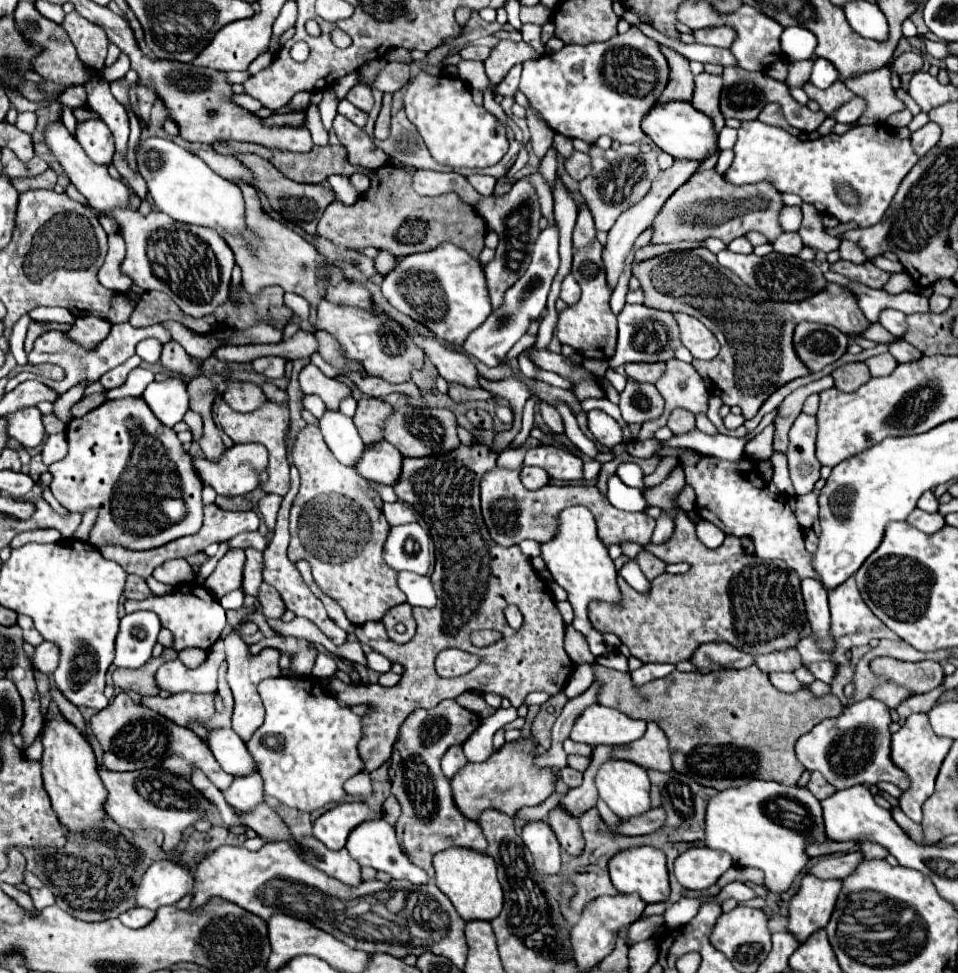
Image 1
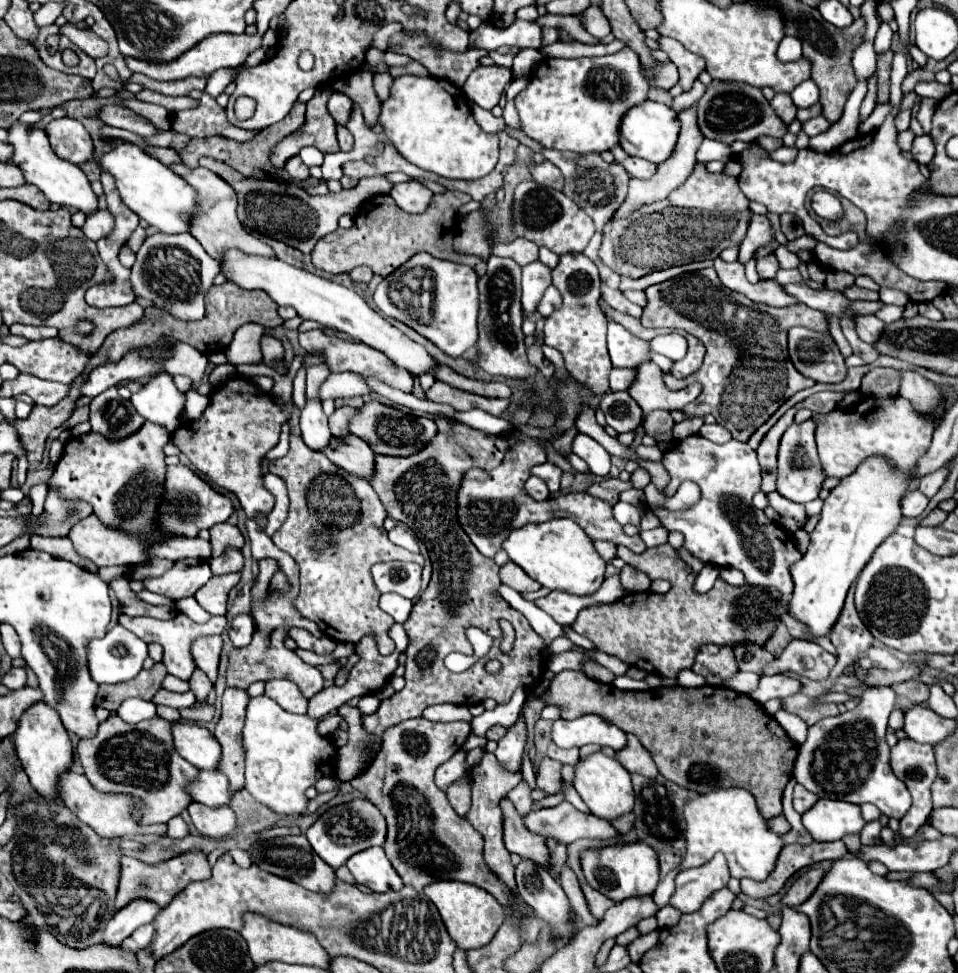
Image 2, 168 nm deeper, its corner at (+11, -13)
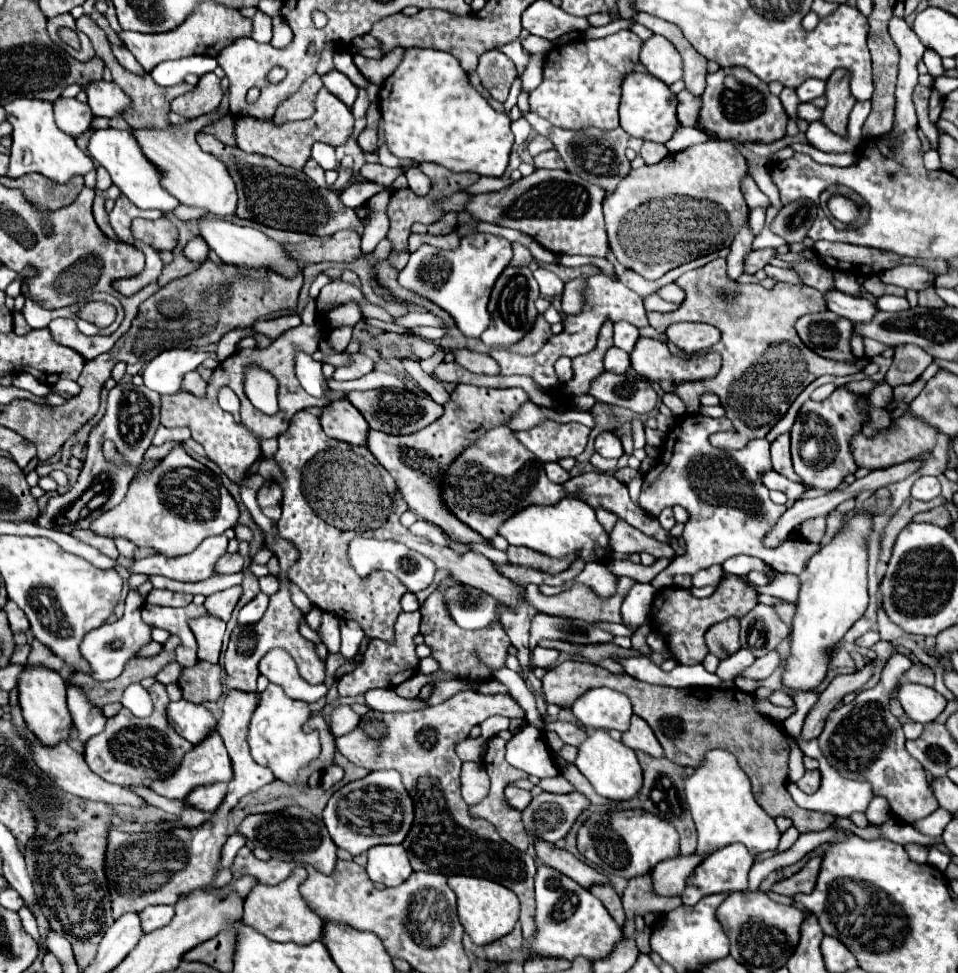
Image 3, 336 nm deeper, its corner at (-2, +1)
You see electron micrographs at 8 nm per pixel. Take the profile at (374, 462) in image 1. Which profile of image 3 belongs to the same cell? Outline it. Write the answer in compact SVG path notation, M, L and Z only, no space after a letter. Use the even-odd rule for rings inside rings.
M346 398L326 406L320 414L320 424L330 438L356 446L364 446L366 434L370 430L368 422Z

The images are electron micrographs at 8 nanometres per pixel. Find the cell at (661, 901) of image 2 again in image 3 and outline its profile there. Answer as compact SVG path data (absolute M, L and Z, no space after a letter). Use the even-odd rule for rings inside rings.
M710 750L702 764L694 770L694 774L684 778L686 800L698 830L698 852L714 852L728 844L740 842L750 854L760 854L768 850L776 850L780 832L770 818L754 800L750 790L750 780L738 766L734 754L726 750Z

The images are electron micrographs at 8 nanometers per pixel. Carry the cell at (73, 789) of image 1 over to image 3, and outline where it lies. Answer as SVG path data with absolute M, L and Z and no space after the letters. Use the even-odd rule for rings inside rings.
M24 664L24 670L20 672L16 688L18 688L22 716L28 728L36 734L36 738L48 746L54 746L54 742L66 740L72 726L72 718L70 718L70 712L66 710L66 682L62 680L62 676L48 666Z

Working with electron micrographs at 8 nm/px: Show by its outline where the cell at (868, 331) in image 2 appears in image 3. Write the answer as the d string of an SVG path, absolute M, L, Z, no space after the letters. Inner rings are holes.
M830 290L824 294L826 308L832 310L834 314L848 318L850 322L868 322L878 310L874 304L870 304L866 298L860 296L848 296L838 290Z

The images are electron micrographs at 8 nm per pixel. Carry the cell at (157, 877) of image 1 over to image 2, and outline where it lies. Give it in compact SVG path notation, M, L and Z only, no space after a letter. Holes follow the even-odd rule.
M137 898L129 902L121 910L117 910L115 916L107 922L107 928L103 932L103 942L111 946L119 946L125 936L131 936L131 932L141 924L153 922L159 912L161 908L147 898Z

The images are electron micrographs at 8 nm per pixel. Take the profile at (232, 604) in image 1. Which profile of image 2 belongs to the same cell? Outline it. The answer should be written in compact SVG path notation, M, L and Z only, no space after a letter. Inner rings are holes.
M193 596L177 600L175 606L177 606L179 612L183 612L185 616L189 616L189 618L195 620L195 622L207 622L207 620L211 618L211 614L205 612L205 610L197 604L197 601Z

